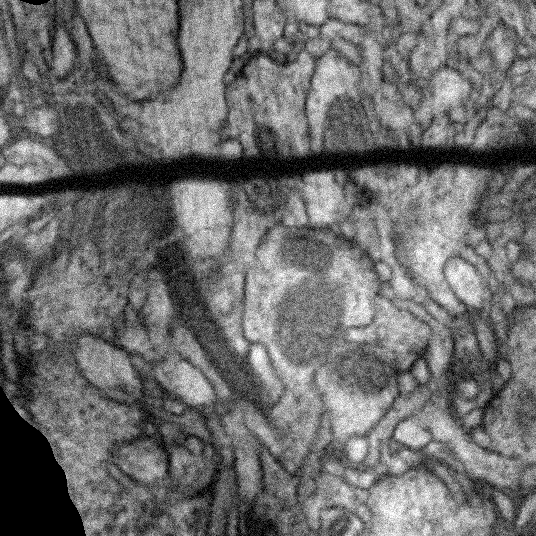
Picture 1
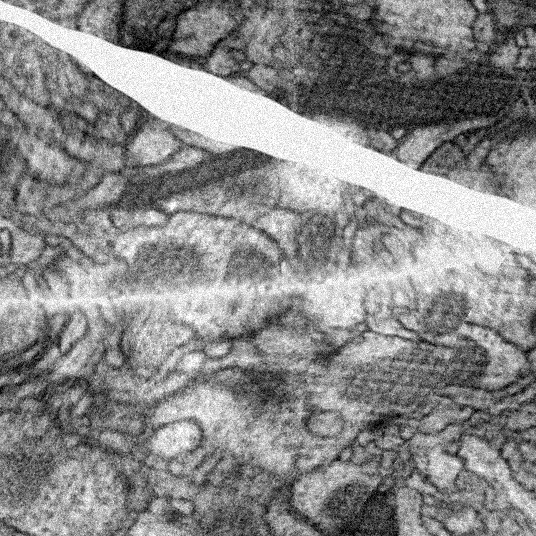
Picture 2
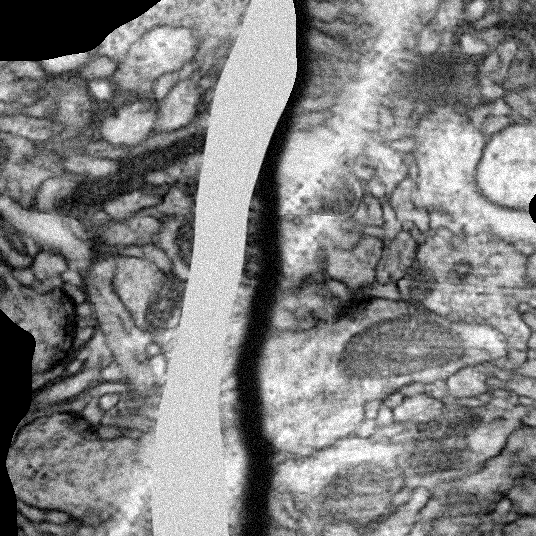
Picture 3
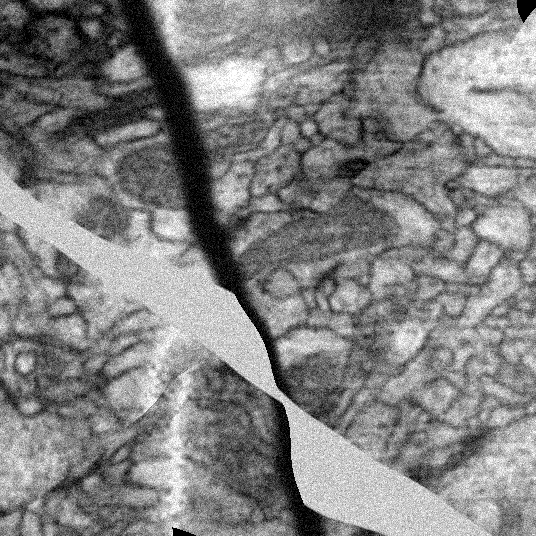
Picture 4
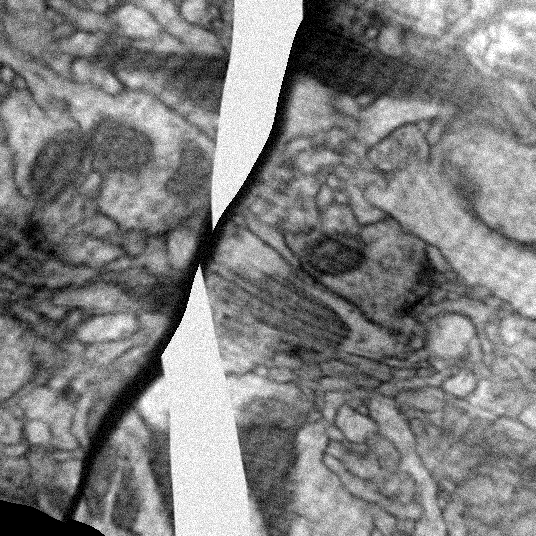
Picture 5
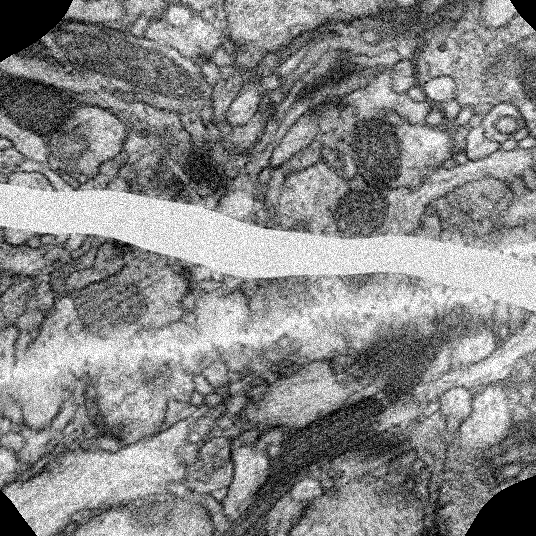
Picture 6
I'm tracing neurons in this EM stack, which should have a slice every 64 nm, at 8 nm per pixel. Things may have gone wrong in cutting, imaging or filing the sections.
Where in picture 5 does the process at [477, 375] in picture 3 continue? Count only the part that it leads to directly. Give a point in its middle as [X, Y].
[332, 384]

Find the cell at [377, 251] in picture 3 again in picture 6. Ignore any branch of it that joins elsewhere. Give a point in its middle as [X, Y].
[219, 315]

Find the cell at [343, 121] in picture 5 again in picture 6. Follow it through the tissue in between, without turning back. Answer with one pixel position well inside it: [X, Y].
[250, 437]

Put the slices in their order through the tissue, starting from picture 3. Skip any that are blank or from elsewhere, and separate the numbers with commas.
3, 4, 1, 2, 5, 6

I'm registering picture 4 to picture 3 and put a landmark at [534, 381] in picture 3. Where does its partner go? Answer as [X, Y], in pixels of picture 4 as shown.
[460, 265]

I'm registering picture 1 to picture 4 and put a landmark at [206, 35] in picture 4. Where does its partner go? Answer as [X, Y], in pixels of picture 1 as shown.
[142, 221]

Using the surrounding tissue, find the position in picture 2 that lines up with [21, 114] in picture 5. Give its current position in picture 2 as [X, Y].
[74, 268]

